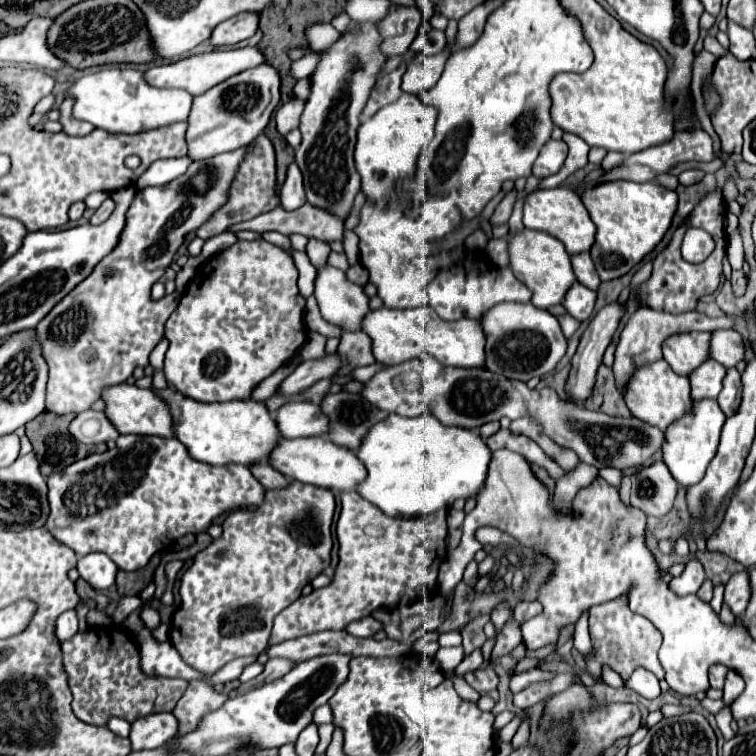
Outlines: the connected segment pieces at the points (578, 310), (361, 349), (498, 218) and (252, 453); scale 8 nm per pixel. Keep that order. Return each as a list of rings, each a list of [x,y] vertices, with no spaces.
[[[576,282],[568,290],[568,296],[564,298],[564,308],[568,310],[570,316],[574,316],[580,322],[584,322],[594,314],[596,298],[598,298],[598,294],[594,290],[590,290],[590,288],[582,286],[580,282]]]
[[[344,332],[340,338],[338,352],[346,356],[346,366],[340,370],[340,376],[348,374],[356,366],[374,364],[376,358],[372,356],[372,340],[364,332]]]
[[[510,190],[502,202],[496,206],[492,218],[490,218],[490,224],[506,224],[510,214],[512,214],[512,208],[514,208],[514,202],[516,202],[516,190]]]
[[[154,388],[154,392],[164,400],[168,398],[172,418],[178,426],[176,438],[188,448],[190,456],[198,462],[206,462],[210,466],[242,464],[246,468],[252,468],[256,464],[270,462],[272,450],[282,440],[276,420],[272,420],[264,404],[258,404],[254,400],[232,400],[228,404],[200,404],[196,400],[184,398],[180,392],[174,394],[170,388],[164,392],[158,392]]]

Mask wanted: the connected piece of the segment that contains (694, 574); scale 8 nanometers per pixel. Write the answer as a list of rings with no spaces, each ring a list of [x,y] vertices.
[[[692,558],[692,560],[686,562],[684,572],[682,572],[680,576],[676,576],[676,578],[670,580],[668,588],[670,588],[676,596],[688,596],[688,594],[694,594],[694,592],[702,586],[704,578],[706,578],[706,576],[704,576],[704,566],[700,564],[700,560]]]

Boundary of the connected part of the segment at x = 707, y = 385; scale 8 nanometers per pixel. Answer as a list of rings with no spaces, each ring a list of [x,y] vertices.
[[[706,360],[700,368],[696,368],[696,372],[690,374],[692,398],[694,400],[718,398],[724,376],[726,376],[726,368],[722,364],[718,364],[716,360]]]

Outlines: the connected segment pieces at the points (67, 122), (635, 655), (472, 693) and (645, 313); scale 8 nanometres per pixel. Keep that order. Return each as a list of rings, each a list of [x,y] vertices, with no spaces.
[[[62,110],[64,116],[62,116],[62,126],[64,126],[64,132],[66,134],[72,134],[72,136],[86,136],[94,130],[92,124],[86,124],[86,122],[78,122],[78,120],[72,120],[72,116],[68,114],[68,110]]]
[[[618,596],[612,602],[590,608],[590,636],[596,646],[596,658],[586,660],[586,664],[594,676],[600,676],[602,664],[610,664],[622,676],[622,680],[628,680],[638,666],[652,670],[660,680],[664,678],[664,668],[658,660],[658,648],[662,644],[662,636],[652,626],[650,620],[630,610],[628,600],[624,596]]]
[[[450,674],[450,680],[454,682],[454,688],[456,688],[456,692],[464,698],[464,700],[472,700],[472,702],[478,702],[478,698],[480,698],[480,692],[476,692],[472,686],[468,686],[466,684],[466,680],[460,680],[460,678],[456,678],[456,676],[452,676]]]
[[[640,306],[626,322],[620,342],[616,346],[616,358],[614,358],[614,378],[616,378],[616,388],[620,394],[624,394],[624,388],[628,386],[632,372],[636,372],[640,366],[662,360],[662,344],[666,338],[678,332],[692,332],[692,330],[720,330],[720,328],[734,328],[736,326],[736,316],[722,316],[722,318],[708,318],[700,312],[686,312],[686,314],[668,314],[668,312],[656,312],[646,306]]]

